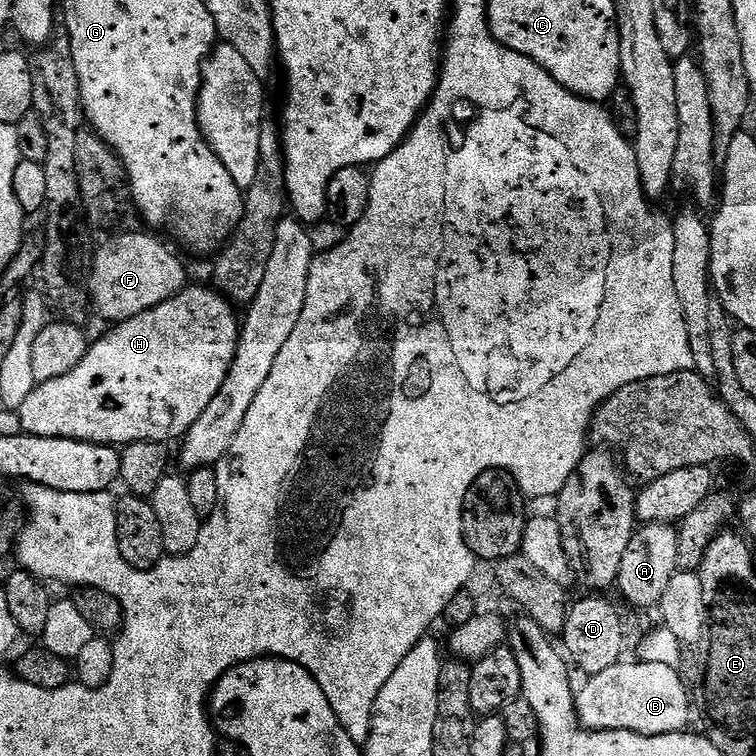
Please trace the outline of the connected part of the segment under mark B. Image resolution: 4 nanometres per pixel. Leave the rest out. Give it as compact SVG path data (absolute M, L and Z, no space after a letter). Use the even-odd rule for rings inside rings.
M621 662L587 677L575 693L576 717L593 732L626 730L643 736L683 732L688 724L688 688L677 669L658 662Z

